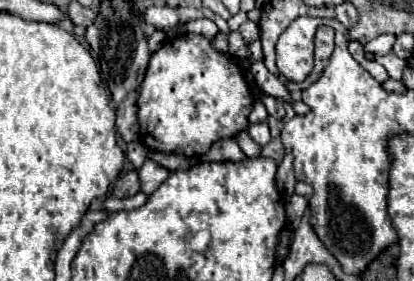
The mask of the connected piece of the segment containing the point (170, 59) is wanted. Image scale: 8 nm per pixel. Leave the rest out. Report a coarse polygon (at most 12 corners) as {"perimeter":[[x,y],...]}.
{"perimeter":[[206,37],[166,41],[138,97],[150,151],[200,157],[254,93]]}

